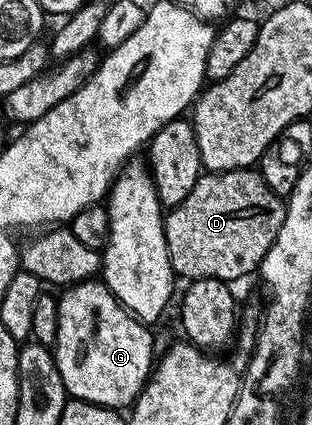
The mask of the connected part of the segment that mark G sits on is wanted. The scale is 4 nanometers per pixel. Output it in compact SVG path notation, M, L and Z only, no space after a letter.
M101 280L77 282L61 294L52 353L67 395L94 405L129 407L146 386L156 362L151 327L128 313Z

